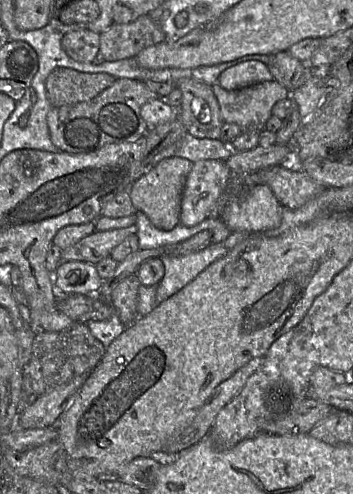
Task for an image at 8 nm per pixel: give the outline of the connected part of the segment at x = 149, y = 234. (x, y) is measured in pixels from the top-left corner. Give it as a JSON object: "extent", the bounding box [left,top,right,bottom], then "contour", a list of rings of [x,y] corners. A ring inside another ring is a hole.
{"extent":[136,211,219,250],"contour":[[[137,211],[136,216],[136,234],[140,250],[172,248],[202,231],[209,231],[212,241],[214,239],[214,225],[217,224],[217,218],[219,218],[209,217],[200,224],[192,227],[179,224],[172,230],[164,231],[155,227],[142,211]]]}

